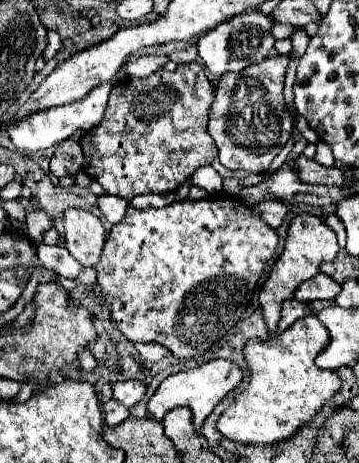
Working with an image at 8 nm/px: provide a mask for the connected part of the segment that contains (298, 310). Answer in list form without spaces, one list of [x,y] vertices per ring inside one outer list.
[[[289,300],[285,302],[283,310],[281,310],[281,322],[279,322],[279,332],[285,332],[295,320],[303,318],[303,316],[309,316],[313,314],[311,306],[309,304],[303,304],[303,302],[297,302],[297,300]]]

